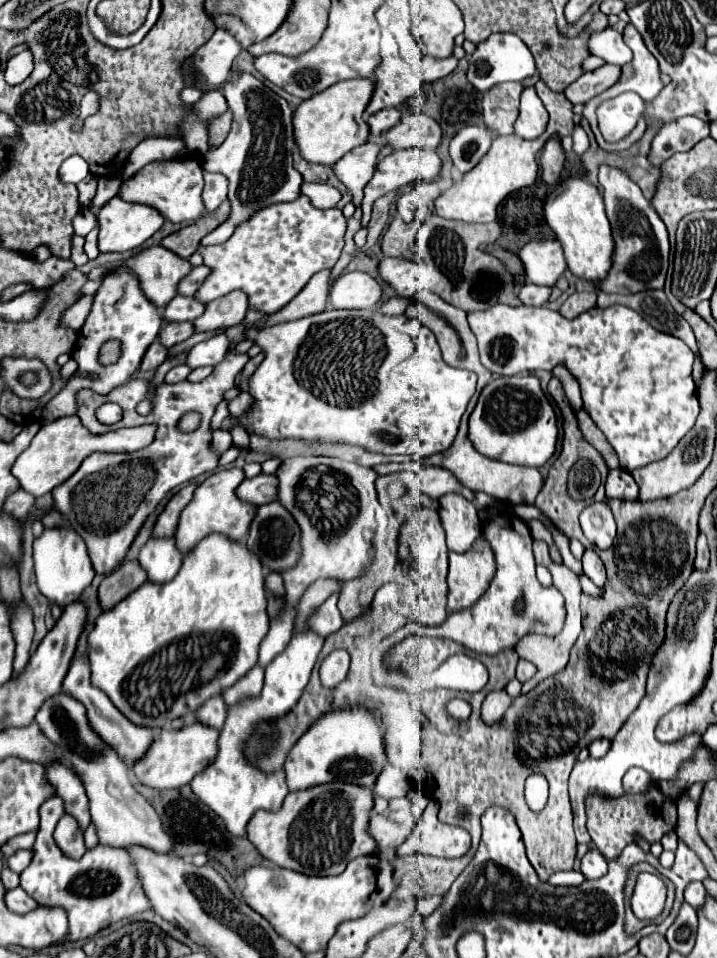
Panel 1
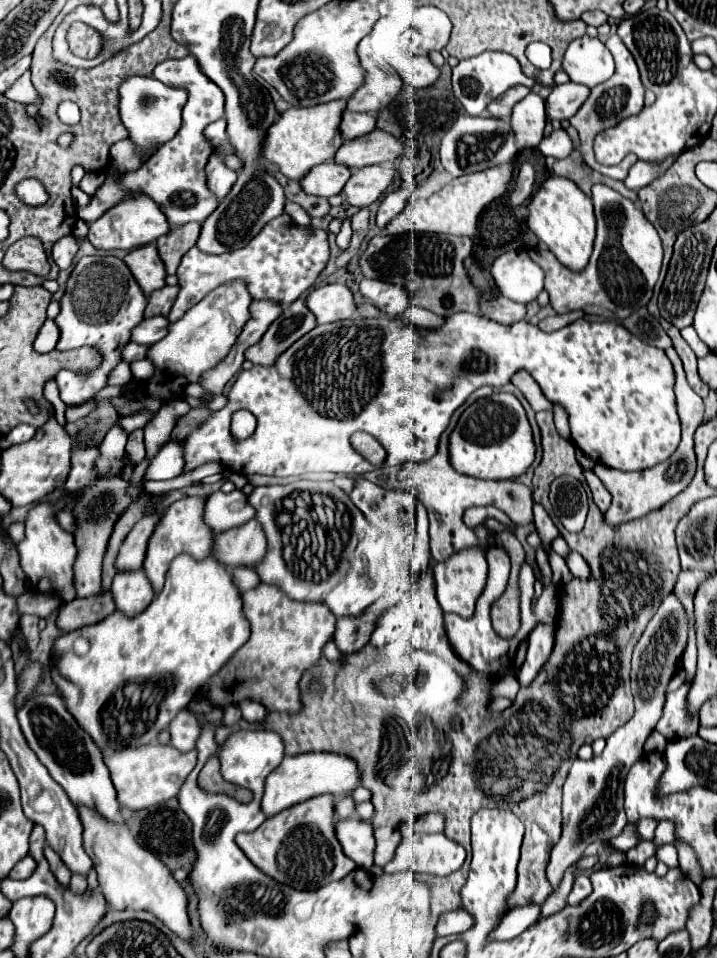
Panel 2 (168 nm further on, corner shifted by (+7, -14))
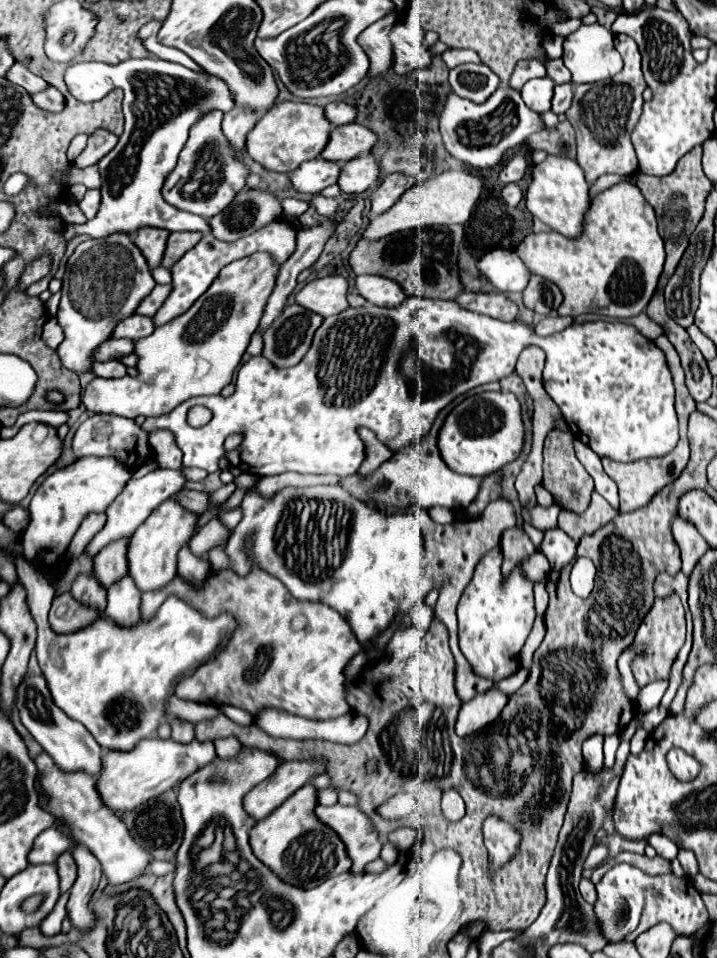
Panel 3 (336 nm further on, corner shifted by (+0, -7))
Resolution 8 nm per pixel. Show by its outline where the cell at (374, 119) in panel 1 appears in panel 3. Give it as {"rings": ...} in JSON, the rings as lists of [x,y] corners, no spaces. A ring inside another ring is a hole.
{"rings":[[[331,102],[325,106],[325,118],[333,126],[349,124],[355,120],[355,108],[351,108],[349,104],[343,104],[343,102]]]}

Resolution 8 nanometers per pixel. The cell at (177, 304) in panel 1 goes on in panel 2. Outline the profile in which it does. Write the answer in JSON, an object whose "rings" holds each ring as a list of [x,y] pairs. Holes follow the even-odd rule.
{"rings":[[[166,317],[144,319],[144,323],[140,323],[136,327],[136,331],[132,331],[132,341],[144,343],[144,345],[158,343],[160,339],[164,339],[168,335],[168,327],[170,327],[170,321]]]}

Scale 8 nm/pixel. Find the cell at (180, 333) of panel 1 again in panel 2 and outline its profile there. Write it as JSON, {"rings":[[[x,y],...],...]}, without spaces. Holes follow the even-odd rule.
{"rings":[[[128,343],[128,347],[124,349],[124,359],[126,361],[138,361],[138,359],[146,359],[150,351],[150,345],[138,345],[138,343]]]}

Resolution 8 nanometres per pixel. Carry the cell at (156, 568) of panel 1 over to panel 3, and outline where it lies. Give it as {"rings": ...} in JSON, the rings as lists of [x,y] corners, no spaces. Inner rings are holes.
{"rings":[[[129,576],[117,580],[111,588],[107,588],[107,618],[115,620],[115,624],[121,628],[135,626],[141,620],[139,596],[141,592],[135,590]]]}

